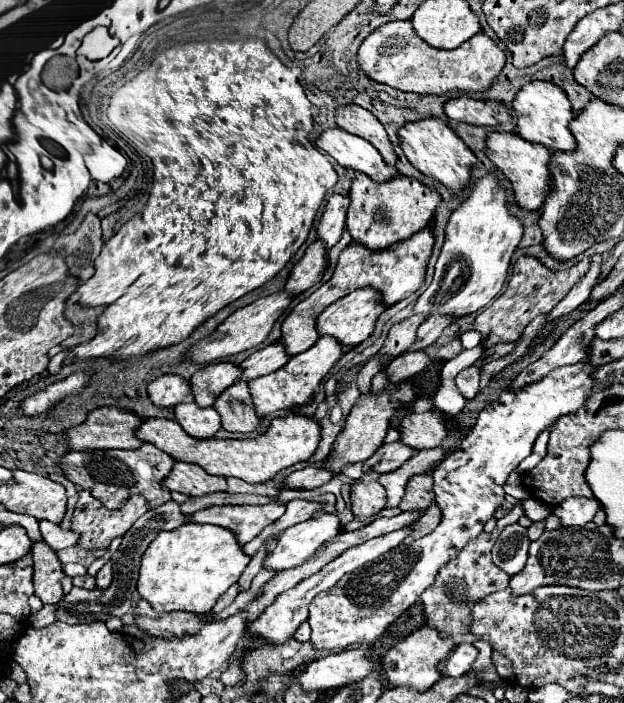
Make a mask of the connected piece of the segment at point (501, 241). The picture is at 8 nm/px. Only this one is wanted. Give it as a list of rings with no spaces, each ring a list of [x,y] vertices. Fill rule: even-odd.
[[[490,173],[478,179],[470,195],[466,197],[466,201],[462,201],[462,205],[448,219],[446,241],[436,261],[434,279],[428,285],[428,289],[418,297],[414,311],[426,313],[426,315],[448,313],[454,317],[462,317],[486,307],[506,283],[510,259],[522,239],[522,233],[524,233],[524,227],[520,219],[508,213],[508,197],[500,179]],[[458,259],[466,261],[468,273],[460,277],[450,277],[450,271],[452,271],[450,267]],[[456,279],[462,281],[462,287],[456,293],[450,293],[448,285]]]

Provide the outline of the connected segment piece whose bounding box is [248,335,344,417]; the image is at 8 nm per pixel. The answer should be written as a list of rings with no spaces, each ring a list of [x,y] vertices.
[[[322,335],[314,347],[310,347],[304,353],[298,353],[294,357],[290,357],[290,361],[278,369],[276,373],[258,377],[254,381],[248,381],[248,389],[252,393],[252,401],[256,407],[258,417],[266,417],[278,409],[290,409],[294,405],[304,405],[312,399],[312,395],[316,393],[320,381],[324,379],[324,375],[332,369],[332,365],[342,357],[344,347],[330,335]]]

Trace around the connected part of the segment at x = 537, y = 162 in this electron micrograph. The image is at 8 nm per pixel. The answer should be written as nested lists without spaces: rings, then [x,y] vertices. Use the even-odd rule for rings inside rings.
[[[490,131],[488,141],[486,141],[486,153],[492,159],[492,163],[506,173],[510,183],[514,185],[516,201],[524,209],[540,209],[550,193],[550,151],[544,145],[534,145],[526,143],[522,137],[516,133],[504,133],[504,131]]]

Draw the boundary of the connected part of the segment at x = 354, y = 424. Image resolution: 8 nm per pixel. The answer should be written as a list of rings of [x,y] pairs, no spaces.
[[[402,383],[396,391],[388,393],[380,393],[378,397],[374,397],[372,393],[368,395],[362,395],[358,399],[358,403],[352,407],[350,415],[346,417],[346,427],[340,431],[340,435],[336,437],[334,445],[332,445],[332,451],[330,455],[326,457],[324,465],[326,469],[330,469],[330,473],[334,475],[342,475],[342,469],[348,467],[348,465],[354,465],[354,463],[360,463],[360,461],[366,461],[374,455],[374,451],[384,443],[384,437],[386,437],[386,429],[388,429],[388,423],[390,423],[390,417],[394,415],[394,411],[402,405],[402,403],[410,403],[414,401],[414,395],[416,395],[416,389],[410,385],[410,383]]]

